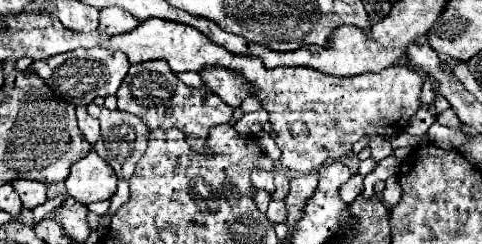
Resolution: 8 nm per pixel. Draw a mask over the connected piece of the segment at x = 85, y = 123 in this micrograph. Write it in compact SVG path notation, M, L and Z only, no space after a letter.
M79 106L77 108L77 120L79 120L79 130L83 132L83 136L85 136L85 140L91 144L91 146L95 146L95 142L99 140L99 120L95 120L95 118L91 118L89 114L87 114L87 110L85 110L85 106Z

